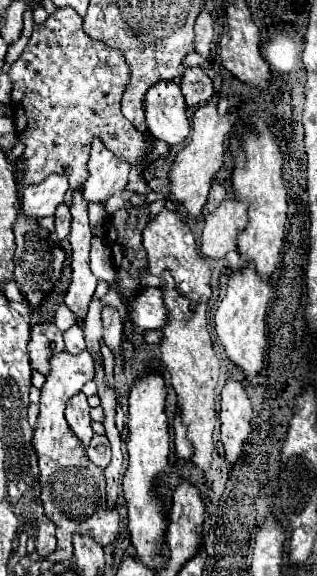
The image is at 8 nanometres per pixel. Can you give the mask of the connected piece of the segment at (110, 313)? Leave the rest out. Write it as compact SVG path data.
M114 306L102 308L102 324L104 324L104 342L116 354L122 346L122 316Z

